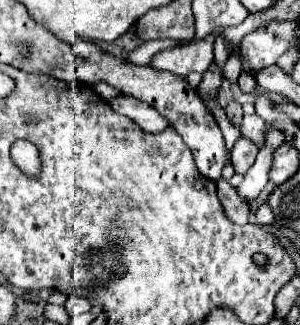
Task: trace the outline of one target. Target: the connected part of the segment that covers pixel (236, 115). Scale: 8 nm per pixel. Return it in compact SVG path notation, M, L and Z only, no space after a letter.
M231 102L231 104L225 108L225 112L227 112L229 122L233 122L233 126L235 126L235 128L241 128L241 120L243 120L243 110L241 110L241 104Z

